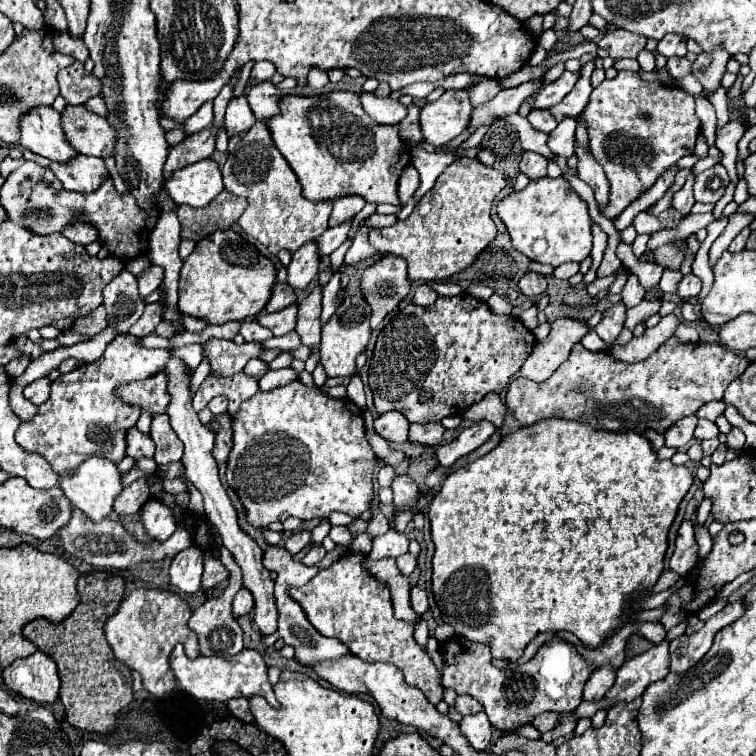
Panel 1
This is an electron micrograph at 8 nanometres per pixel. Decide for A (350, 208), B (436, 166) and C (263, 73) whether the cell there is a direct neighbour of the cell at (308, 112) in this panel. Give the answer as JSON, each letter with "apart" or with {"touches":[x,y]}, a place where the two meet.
{"A":{"touches":[351,195]},"B":{"touches":[410,156]},"C":"apart"}

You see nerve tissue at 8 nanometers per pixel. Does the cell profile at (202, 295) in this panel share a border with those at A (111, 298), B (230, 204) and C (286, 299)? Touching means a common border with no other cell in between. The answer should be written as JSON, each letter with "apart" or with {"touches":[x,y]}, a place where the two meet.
{"A":"apart","B":{"touches":[214,232]},"C":{"touches":[270,294]}}

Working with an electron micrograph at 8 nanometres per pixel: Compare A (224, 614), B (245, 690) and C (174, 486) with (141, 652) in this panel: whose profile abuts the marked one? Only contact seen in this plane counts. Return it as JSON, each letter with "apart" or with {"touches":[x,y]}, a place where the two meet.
{"A":{"touches":[193,632]},"B":{"touches":[171,667]},"C":"apart"}

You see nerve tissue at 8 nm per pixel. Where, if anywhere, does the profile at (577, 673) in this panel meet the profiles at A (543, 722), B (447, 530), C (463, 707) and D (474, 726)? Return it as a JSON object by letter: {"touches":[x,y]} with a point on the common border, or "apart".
{"A":{"touches":[544,712]},"B":{"touches":[477,641]},"C":{"touches":[473,698]},"D":{"touches":[488,718]}}

